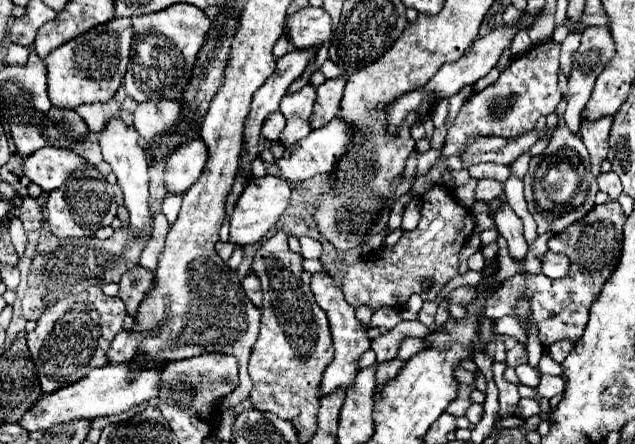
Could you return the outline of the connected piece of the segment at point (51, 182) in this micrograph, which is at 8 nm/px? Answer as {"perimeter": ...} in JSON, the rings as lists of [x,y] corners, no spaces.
{"perimeter":[[[39,148],[31,156],[23,160],[23,172],[25,176],[39,184],[45,192],[51,192],[53,188],[59,188],[69,172],[79,170],[87,166],[85,160],[81,160],[77,154],[73,154],[69,148]]]}

